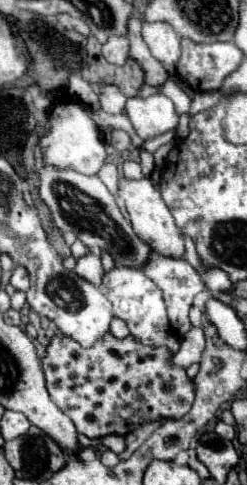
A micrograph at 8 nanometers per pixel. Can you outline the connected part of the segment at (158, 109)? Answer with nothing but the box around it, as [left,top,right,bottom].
[125,93,179,141]

